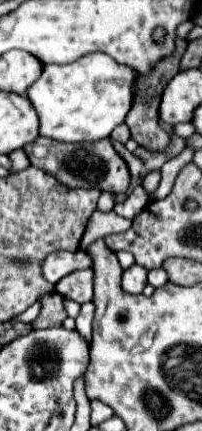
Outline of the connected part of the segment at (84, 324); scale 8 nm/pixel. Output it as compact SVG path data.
M89 302L89 304L81 304L81 312L79 312L79 316L75 318L77 330L81 332L81 336L83 336L87 342L91 340L91 322L93 322L93 312L95 312L93 302Z

